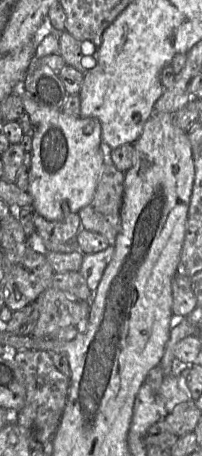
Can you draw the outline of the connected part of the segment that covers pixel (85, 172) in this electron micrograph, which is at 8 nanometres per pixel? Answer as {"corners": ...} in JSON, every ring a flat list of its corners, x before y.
{"corners":[[22,97,22,104,33,127,29,185,29,193,33,198,33,209,50,221,60,221,70,212,78,214,93,200,105,165,100,122,95,118,74,117,63,110,50,109,29,97]]}

